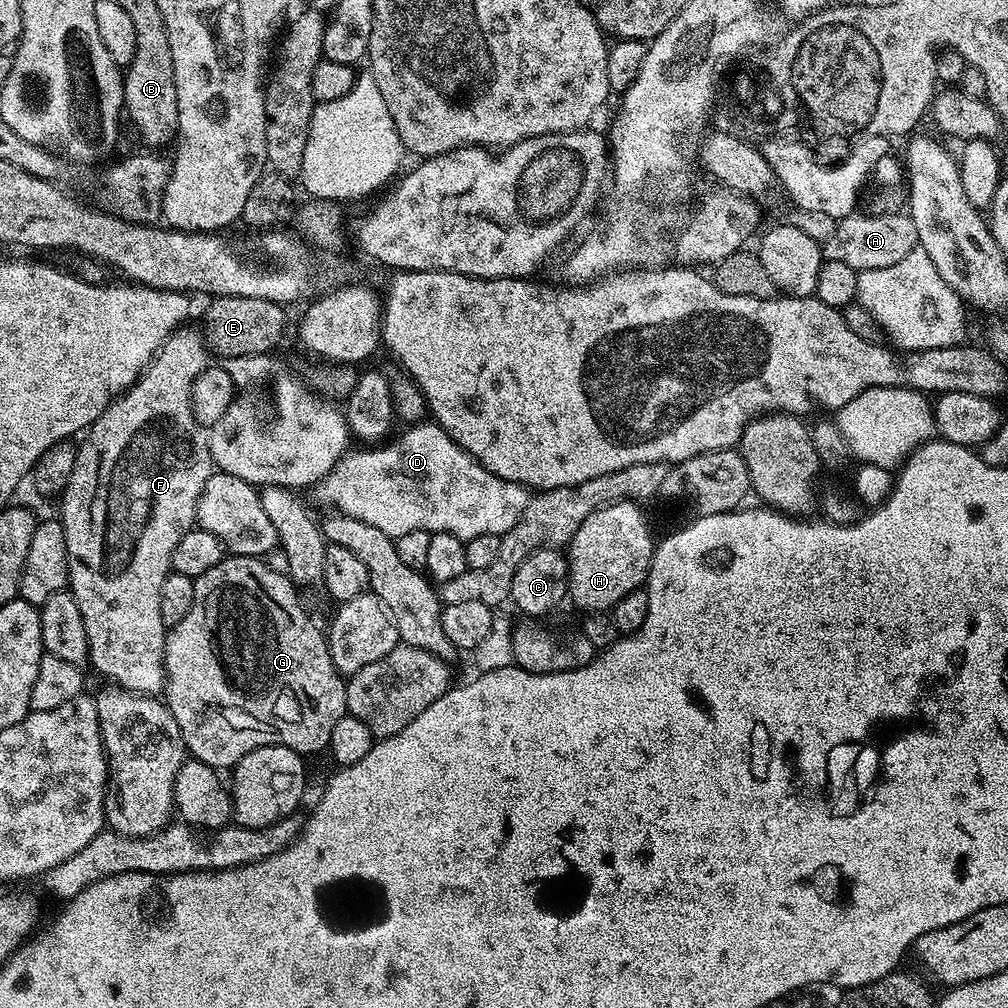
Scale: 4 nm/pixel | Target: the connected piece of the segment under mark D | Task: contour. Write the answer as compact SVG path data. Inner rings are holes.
M420 422L409 428L412 429L409 432L402 433L400 437L397 435L379 446L360 450L364 452L355 452L355 450L345 452L344 457L334 466L334 470L330 470L330 474L326 474L314 485L314 493L316 492L317 498L325 504L325 509L341 512L350 518L358 518L362 522L367 522L370 526L378 526L378 530L382 530L382 534L393 538L407 534L409 530L426 530L431 533L445 532L446 534L454 534L459 540L465 542L478 538L482 534L492 534L501 537L514 526L514 522L518 522L518 518L522 518L522 512L526 510L530 499L529 489L523 488L518 482L506 482L502 478L498 478L498 474L486 470L486 466L479 464L466 449L458 446L458 442L454 442L454 438L450 438L450 434L446 434L446 430L441 428L439 424L435 422Z

